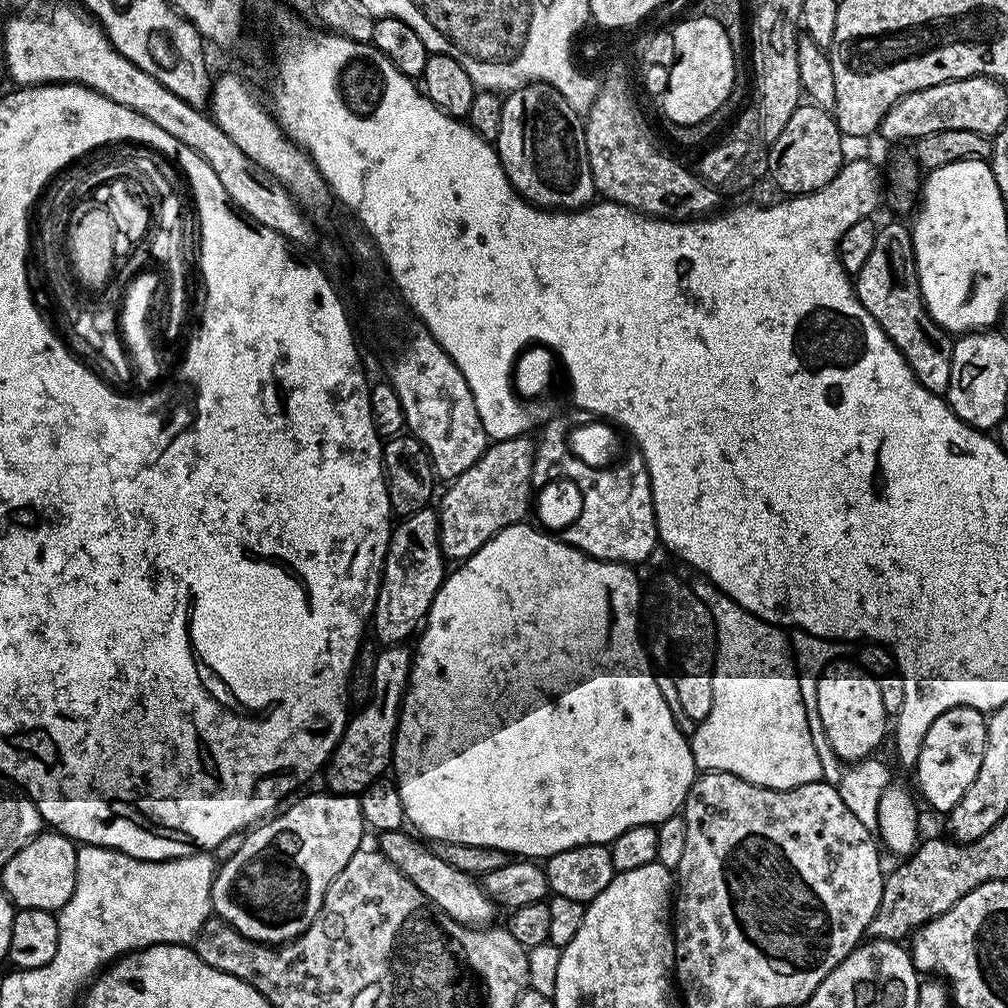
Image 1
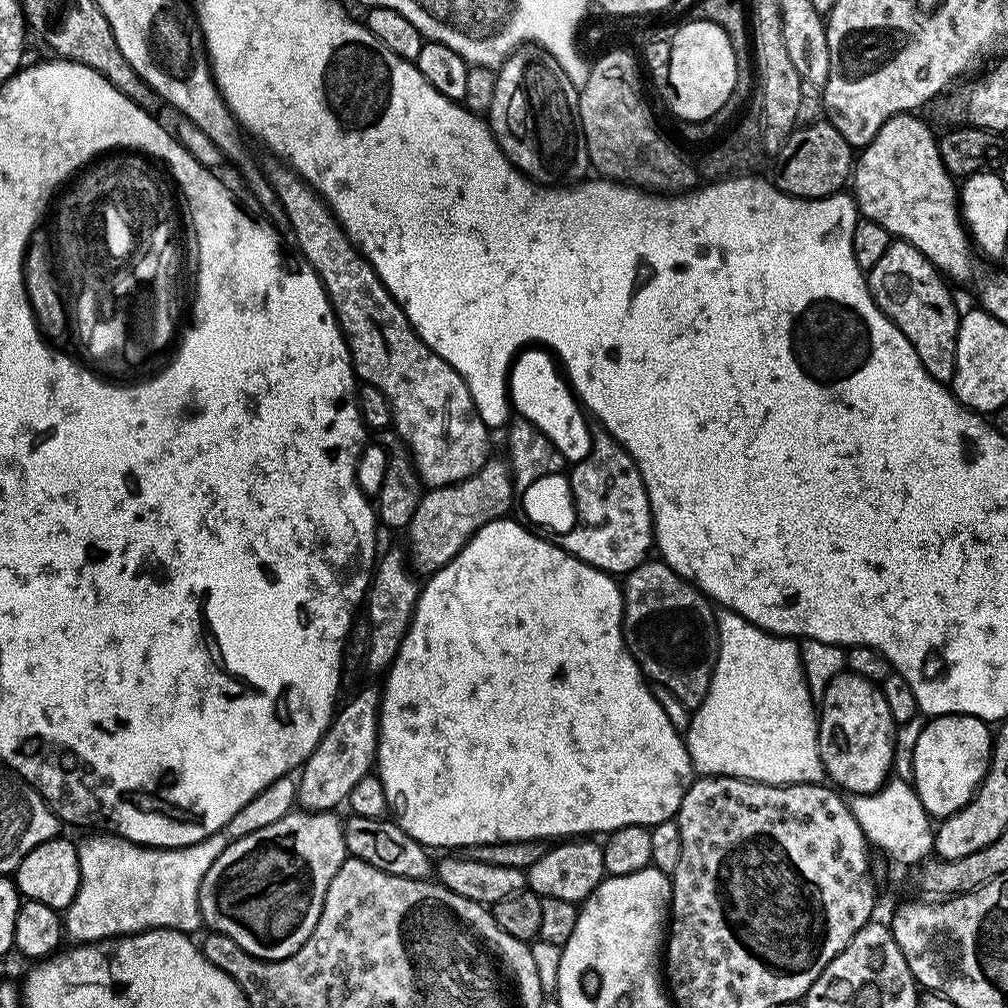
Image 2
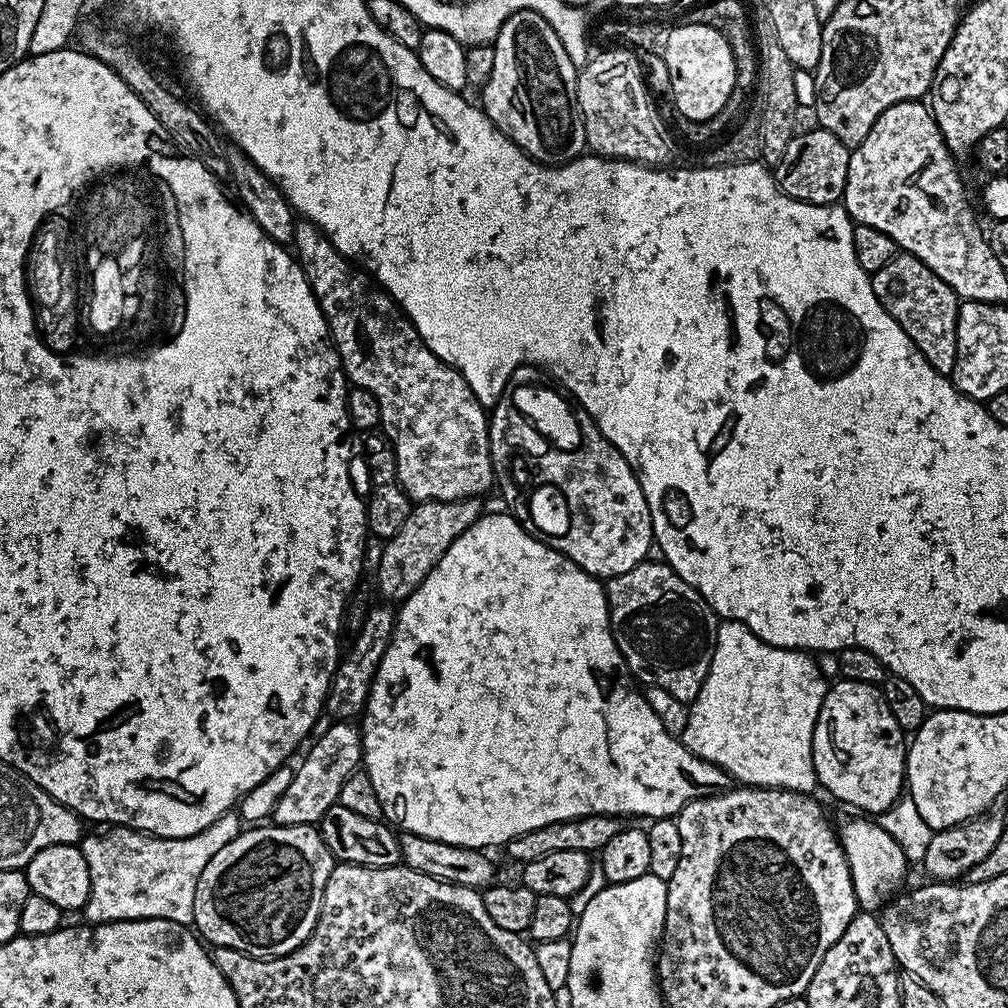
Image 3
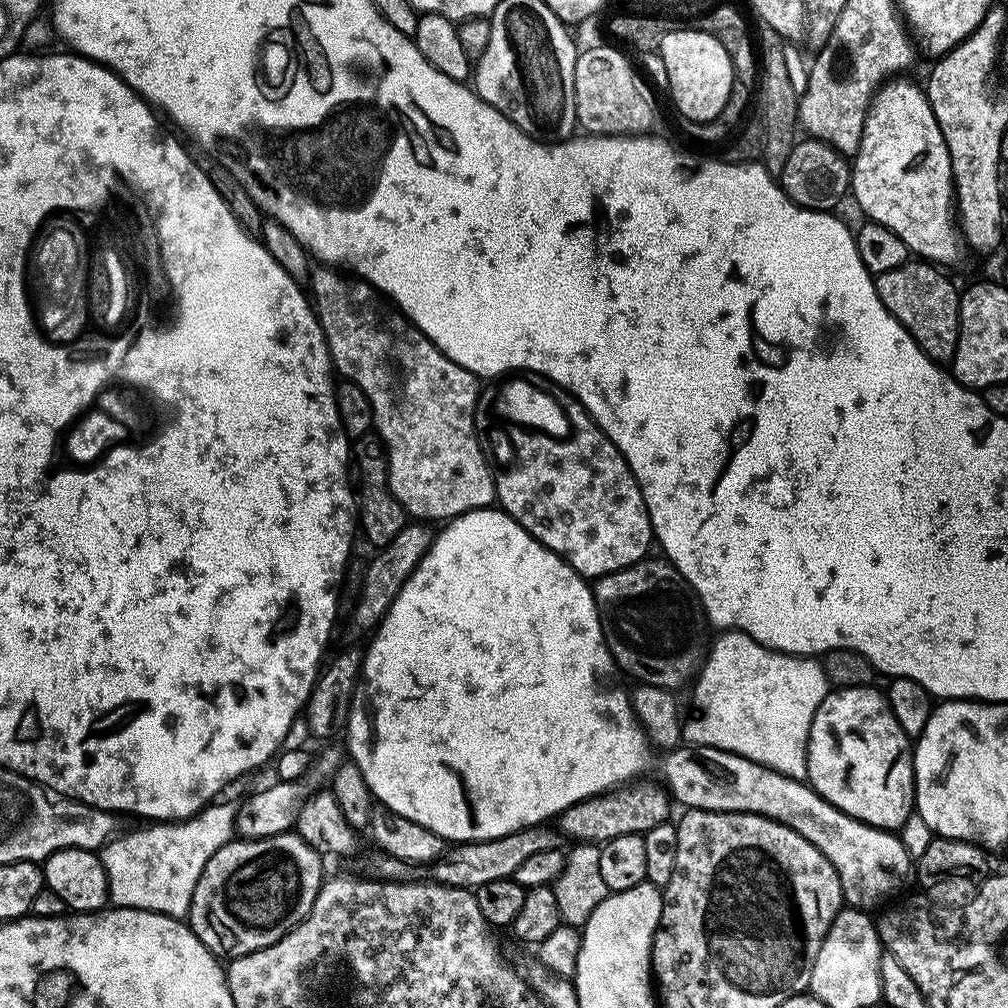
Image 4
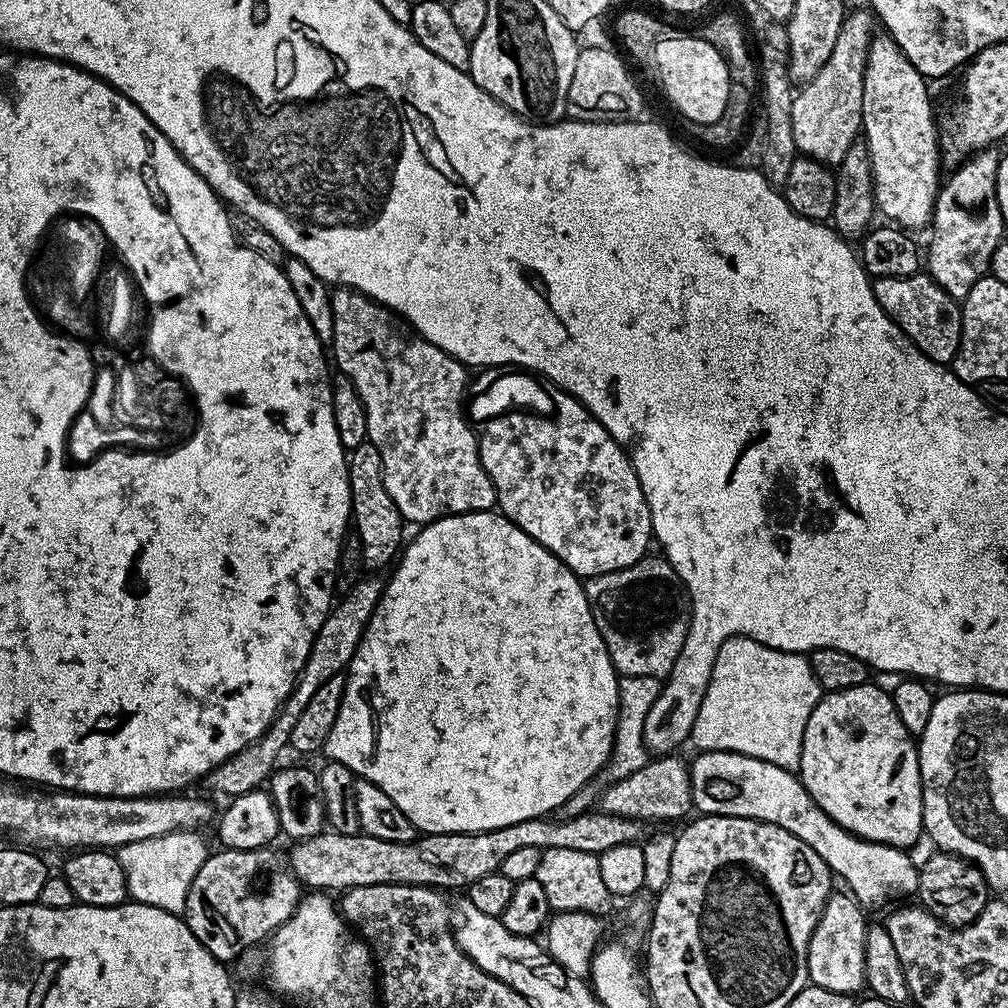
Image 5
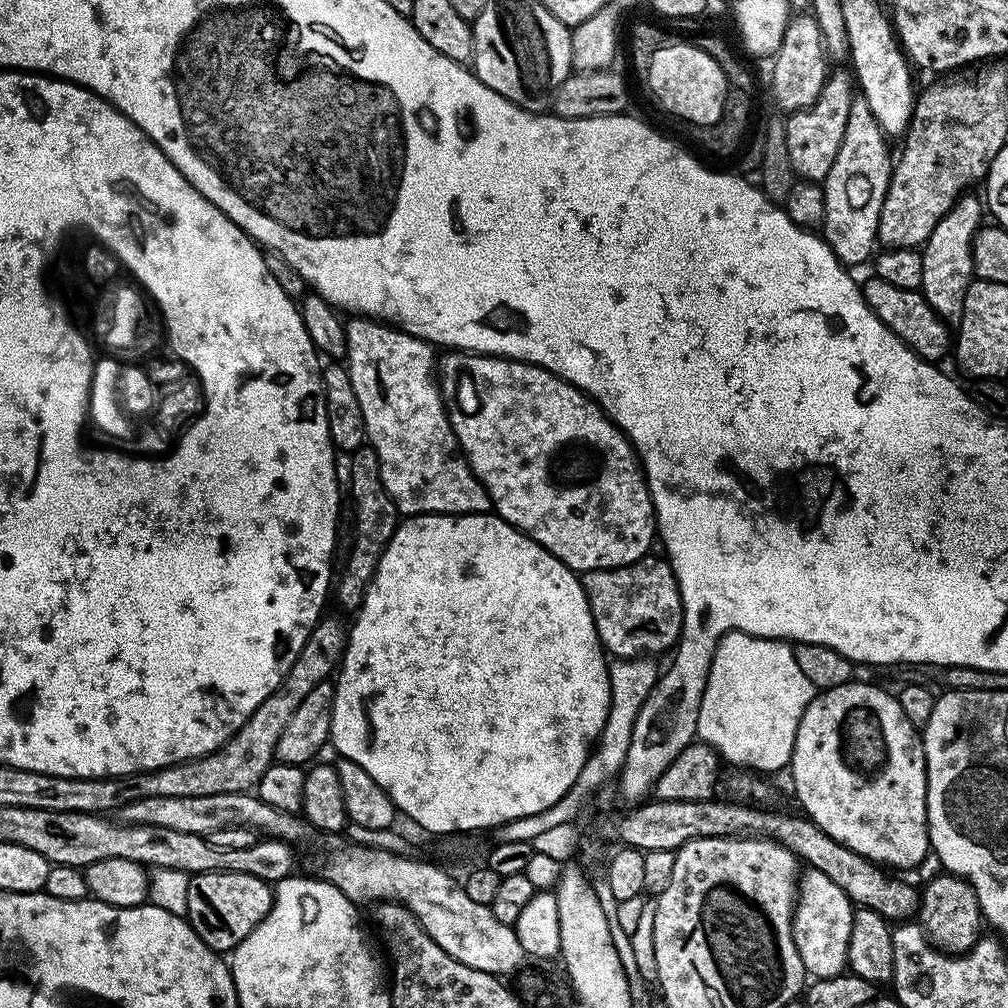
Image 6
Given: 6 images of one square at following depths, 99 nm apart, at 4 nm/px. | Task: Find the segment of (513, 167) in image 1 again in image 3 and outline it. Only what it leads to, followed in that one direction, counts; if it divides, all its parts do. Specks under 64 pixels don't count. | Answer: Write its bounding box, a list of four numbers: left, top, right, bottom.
[482,10,586,164]

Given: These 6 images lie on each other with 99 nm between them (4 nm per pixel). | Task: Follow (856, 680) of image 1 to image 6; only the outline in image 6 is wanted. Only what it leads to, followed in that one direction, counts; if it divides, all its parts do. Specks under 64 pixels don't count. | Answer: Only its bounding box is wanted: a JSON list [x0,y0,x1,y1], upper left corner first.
[790,682,930,870]

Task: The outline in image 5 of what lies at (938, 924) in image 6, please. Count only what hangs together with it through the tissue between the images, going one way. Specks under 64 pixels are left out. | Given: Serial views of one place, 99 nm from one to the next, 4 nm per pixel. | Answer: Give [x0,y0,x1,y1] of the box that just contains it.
[919,850,990,929]

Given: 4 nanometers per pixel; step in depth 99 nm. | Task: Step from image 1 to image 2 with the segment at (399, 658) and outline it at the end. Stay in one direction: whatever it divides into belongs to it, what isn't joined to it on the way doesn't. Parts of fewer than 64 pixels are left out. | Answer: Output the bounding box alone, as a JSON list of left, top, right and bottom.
[296,688,381,812]

